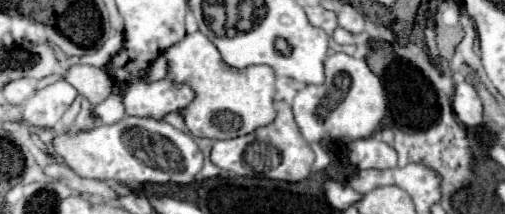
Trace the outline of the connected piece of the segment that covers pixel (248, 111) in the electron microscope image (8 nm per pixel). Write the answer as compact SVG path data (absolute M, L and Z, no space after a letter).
M188 34L182 42L170 46L164 52L172 78L180 84L188 84L196 90L194 102L184 108L180 114L186 118L186 126L194 136L200 138L238 138L254 132L260 126L266 126L274 120L274 70L270 66L248 66L248 68L230 68L218 48L202 34Z

